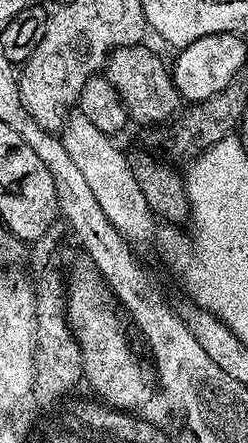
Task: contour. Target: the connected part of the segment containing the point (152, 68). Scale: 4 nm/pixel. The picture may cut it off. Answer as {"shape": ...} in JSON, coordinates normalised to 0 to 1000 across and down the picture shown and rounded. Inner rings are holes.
{"shape":[[[589,99],[552,104],[476,104],[444,120],[419,151],[419,174],[508,237],[508,255],[573,284],[637,284],[681,278],[685,266],[726,246],[726,214],[702,196],[690,151],[653,142],[637,122],[617,122]]]}

